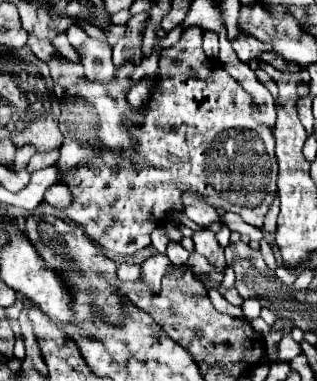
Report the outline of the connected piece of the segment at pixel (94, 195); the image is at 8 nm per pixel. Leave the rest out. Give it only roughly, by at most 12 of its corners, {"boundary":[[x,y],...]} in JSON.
{"boundary":[[204,31],[159,59],[132,159],[60,183],[66,221],[133,255],[194,191],[260,227],[274,135]]}

